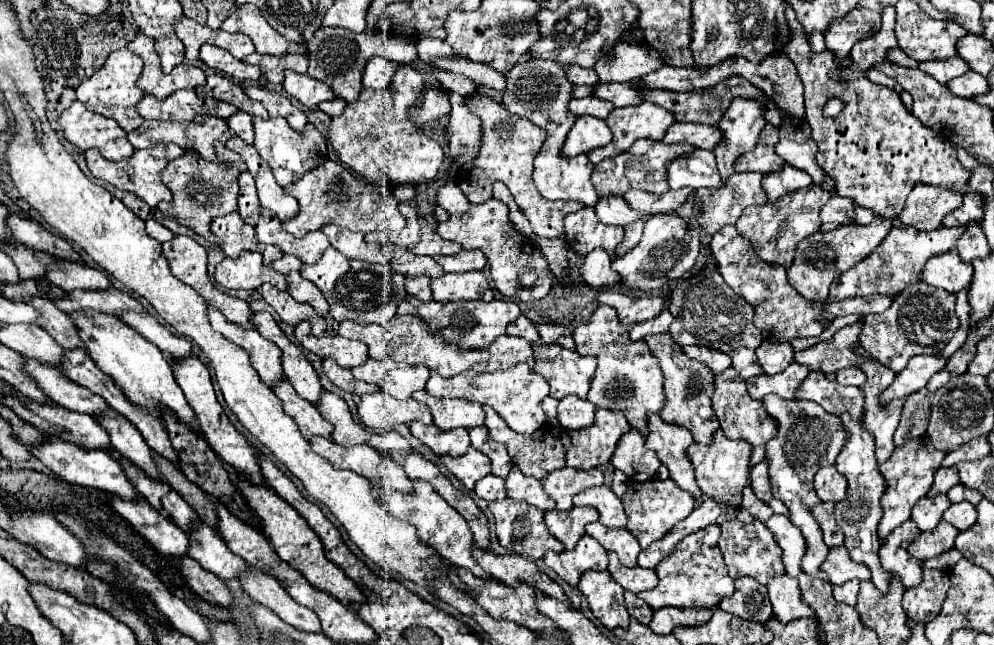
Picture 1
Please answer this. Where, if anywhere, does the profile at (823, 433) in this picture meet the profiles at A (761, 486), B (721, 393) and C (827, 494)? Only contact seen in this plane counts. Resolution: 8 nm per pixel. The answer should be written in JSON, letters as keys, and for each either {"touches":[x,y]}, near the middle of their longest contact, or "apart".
{"A":{"touches":[772,491]},"B":{"touches":[776,424]},"C":{"touches":[813,481]}}

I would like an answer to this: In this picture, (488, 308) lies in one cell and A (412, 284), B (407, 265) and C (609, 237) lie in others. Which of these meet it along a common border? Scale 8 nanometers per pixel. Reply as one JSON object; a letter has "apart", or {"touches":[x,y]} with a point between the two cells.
{"A":{"touches":[418,297]},"B":"apart","C":"apart"}

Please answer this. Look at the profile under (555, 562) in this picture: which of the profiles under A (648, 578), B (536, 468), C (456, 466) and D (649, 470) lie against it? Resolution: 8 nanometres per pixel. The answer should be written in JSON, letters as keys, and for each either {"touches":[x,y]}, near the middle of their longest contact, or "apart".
{"A":{"touches":[607,559]},"B":"apart","C":"apart","D":"apart"}

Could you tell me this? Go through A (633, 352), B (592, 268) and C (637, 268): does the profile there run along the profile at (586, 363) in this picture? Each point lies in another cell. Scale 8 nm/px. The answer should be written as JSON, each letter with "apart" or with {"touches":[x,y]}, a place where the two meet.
{"A":{"touches":[595,368]},"B":"apart","C":"apart"}

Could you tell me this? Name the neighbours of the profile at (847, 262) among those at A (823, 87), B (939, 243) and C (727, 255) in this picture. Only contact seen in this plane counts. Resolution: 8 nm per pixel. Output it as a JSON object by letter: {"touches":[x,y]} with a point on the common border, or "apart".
{"A":{"touches":[887,217]},"B":{"touches":[859,261]},"C":{"touches":[798,291]}}

